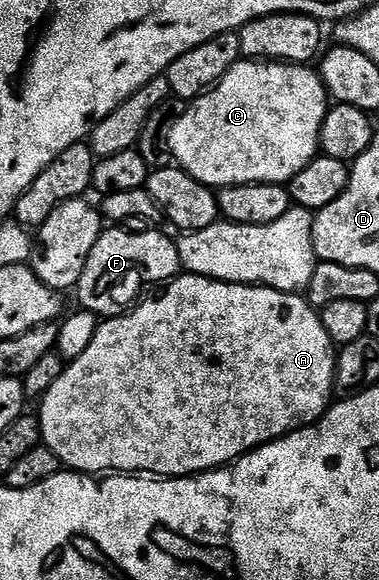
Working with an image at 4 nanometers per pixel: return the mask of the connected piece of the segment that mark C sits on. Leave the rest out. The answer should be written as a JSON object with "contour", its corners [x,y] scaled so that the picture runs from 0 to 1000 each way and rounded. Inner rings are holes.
{"contour":[[[636,100],[562,152],[549,153],[536,166],[504,174],[488,184],[480,203],[470,203],[470,210],[459,210],[459,224],[449,224],[443,257],[454,262],[456,278],[472,288],[507,302],[522,314],[549,319],[562,328],[604,324],[620,317],[757,319],[760,312],[776,307],[776,300],[786,300],[786,293],[807,293],[807,286],[818,286],[818,279],[831,276],[844,262],[844,226],[868,184],[871,167],[865,157],[850,141],[842,122],[831,116],[810,110],[741,110],[736,107],[689,107],[683,103]]]}

